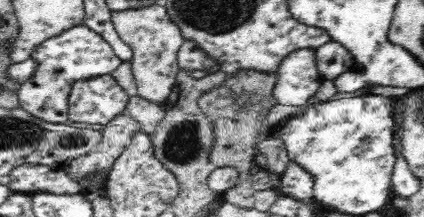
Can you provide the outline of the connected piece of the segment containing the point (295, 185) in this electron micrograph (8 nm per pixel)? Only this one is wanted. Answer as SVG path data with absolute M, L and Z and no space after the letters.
M294 161L287 164L286 170L281 174L279 183L282 193L300 201L313 199L314 179L308 170Z

